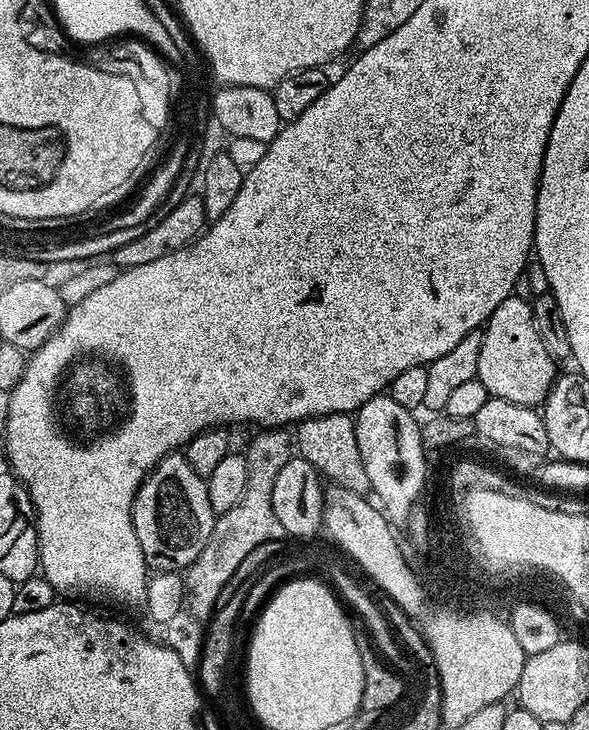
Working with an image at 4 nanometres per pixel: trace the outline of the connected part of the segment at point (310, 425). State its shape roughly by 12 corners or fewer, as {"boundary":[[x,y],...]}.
{"boundary":[[312,416],[294,428],[295,451],[325,481],[370,489],[356,421]]}

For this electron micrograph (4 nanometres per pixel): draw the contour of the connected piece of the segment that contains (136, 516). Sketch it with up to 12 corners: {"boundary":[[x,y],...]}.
{"boundary":[[179,451],[140,484],[132,525],[145,565],[174,573],[216,517]]}

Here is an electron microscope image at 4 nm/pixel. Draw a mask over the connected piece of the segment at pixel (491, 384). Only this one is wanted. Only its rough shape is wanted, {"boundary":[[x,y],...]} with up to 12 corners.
{"boundary":[[508,296],[482,331],[489,397],[543,405],[558,364],[531,303]]}

